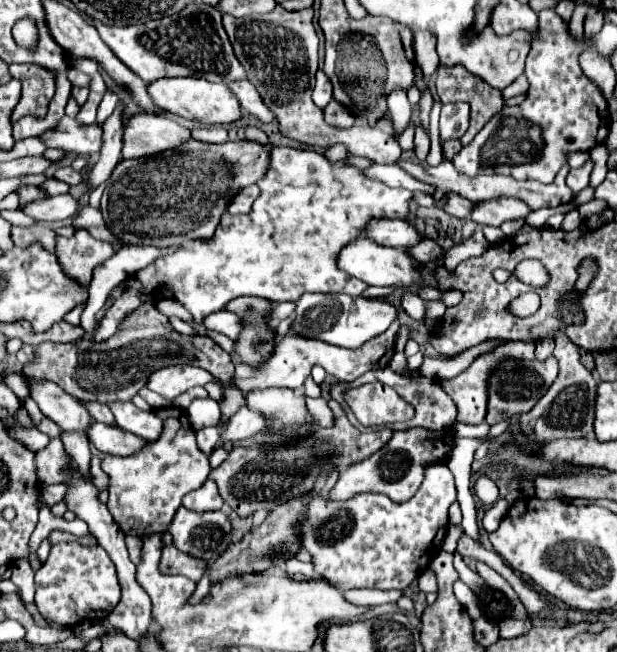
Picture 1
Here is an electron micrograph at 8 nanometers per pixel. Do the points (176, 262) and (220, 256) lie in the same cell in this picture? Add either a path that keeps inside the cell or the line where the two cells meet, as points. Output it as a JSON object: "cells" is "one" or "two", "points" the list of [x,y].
{"cells":"one","points":[[198,262]]}

